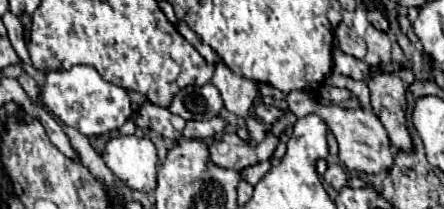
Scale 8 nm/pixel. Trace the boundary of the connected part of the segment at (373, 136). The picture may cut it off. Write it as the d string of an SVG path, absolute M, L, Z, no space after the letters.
M292 91L292 93L288 93L286 103L288 103L288 109L296 117L306 117L308 113L316 113L316 115L320 115L326 121L326 125L330 127L330 131L334 133L334 137L338 141L340 159L342 159L342 163L350 171L380 173L380 171L392 167L394 155L392 155L392 149L390 149L390 139L386 135L386 129L384 129L382 121L372 111L342 109L342 107L336 107L336 105L322 105L322 103L312 101L306 91Z

